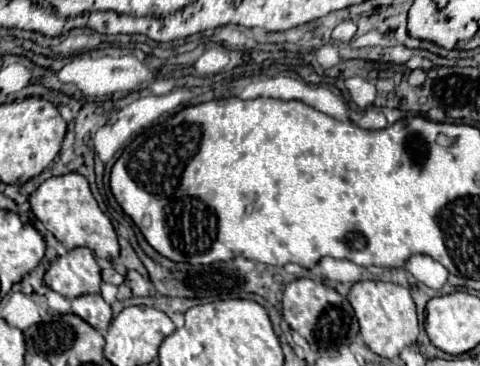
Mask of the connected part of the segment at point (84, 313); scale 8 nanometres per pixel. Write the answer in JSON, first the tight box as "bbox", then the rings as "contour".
{"bbox":[72,294,112,332],"contour":[[[86,294],[86,296],[74,298],[72,300],[72,312],[100,332],[104,332],[112,320],[112,310],[102,300],[100,294]]]}

